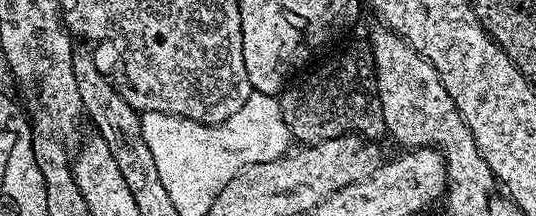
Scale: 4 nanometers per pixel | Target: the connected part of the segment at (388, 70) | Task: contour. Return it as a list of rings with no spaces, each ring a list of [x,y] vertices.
[[[384,25],[374,29],[373,36],[367,39],[367,45],[373,50],[386,132],[390,136],[393,134],[405,149],[440,149],[445,156],[450,183],[455,183],[457,179],[459,183],[467,183],[461,185],[463,189],[473,187],[469,183],[477,183],[479,189],[487,187],[492,171],[485,171],[488,167],[485,158],[479,153],[473,135],[467,129],[455,101],[451,101],[451,93],[447,93],[435,68],[403,36],[396,35]]]

